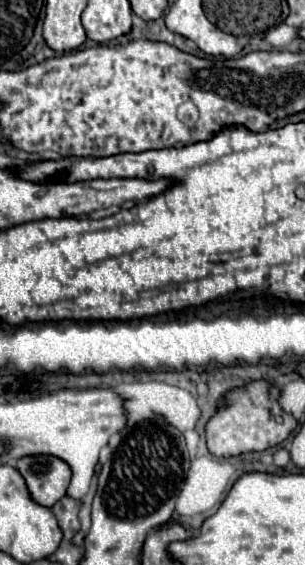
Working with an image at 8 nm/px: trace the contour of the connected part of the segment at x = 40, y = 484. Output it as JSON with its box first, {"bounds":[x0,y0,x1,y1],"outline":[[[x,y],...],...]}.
{"bounds":[17,455,69,507],"outline":[[[29,455],[17,459],[17,469],[27,481],[33,499],[45,507],[57,503],[69,487],[69,465],[53,455]]]}

